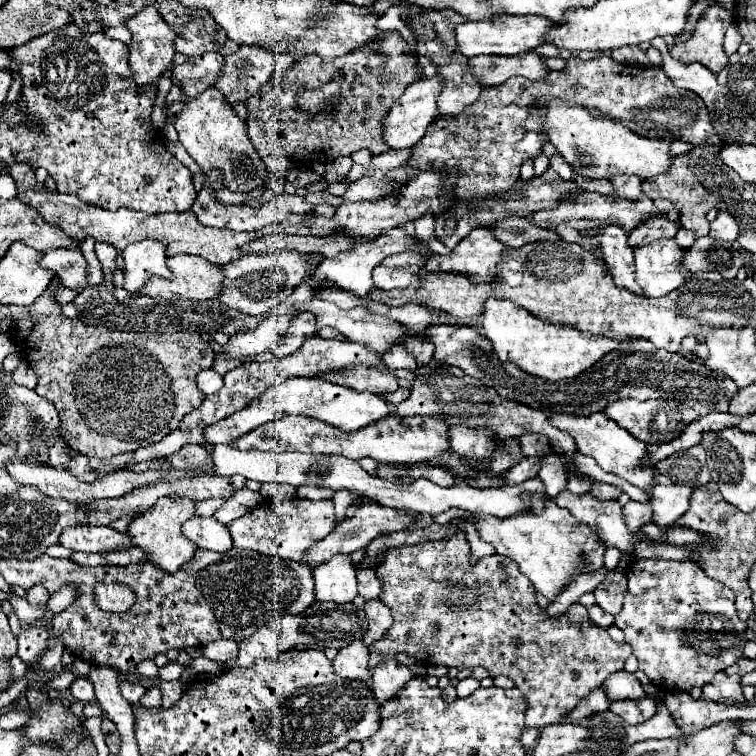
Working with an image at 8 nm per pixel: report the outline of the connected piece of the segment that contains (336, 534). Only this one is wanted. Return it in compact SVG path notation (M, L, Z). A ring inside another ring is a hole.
M365 499L365 503L359 507L359 511L357 511L357 515L355 515L353 519L343 519L343 521L335 527L335 531L331 531L331 535L327 535L327 539L321 539L319 543L315 543L315 547L311 547L311 551L307 551L307 561L305 561L305 563L311 565L311 567L317 567L317 565L329 561L333 555L339 555L339 553L341 553L341 555L351 555L351 553L357 551L357 549L365 549L379 533L383 533L383 531L387 531L387 533L403 531L403 529L407 529L415 519L417 519L415 513L411 513L411 515L399 515L397 509L383 507L383 505L375 503L375 501Z

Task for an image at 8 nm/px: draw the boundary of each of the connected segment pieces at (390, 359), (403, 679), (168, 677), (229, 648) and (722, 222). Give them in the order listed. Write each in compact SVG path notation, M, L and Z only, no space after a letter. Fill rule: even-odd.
M403 344L393 346L382 357L384 363L392 370L407 369L414 371L417 368L415 358L407 353Z
M381 661L371 677L371 691L379 703L385 703L395 697L395 693L415 675L411 669L399 661Z
M169 661L169 665L165 665L165 667L161 667L159 669L159 679L161 681L173 681L173 679L181 679L181 675L183 675L183 665L179 665L177 661Z
M219 639L219 641L209 643L207 647L203 647L203 655L207 659L221 661L221 663L227 663L227 661L235 659L237 653L239 653L239 643L235 643L231 639Z
M719 211L715 221L711 221L711 231L709 237L713 239L723 239L723 241L735 241L739 233L737 221L729 211Z

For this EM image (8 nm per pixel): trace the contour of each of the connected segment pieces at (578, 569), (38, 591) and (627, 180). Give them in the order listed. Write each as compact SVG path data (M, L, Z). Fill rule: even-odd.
M551 499L545 503L543 515L525 513L509 519L479 517L481 521L475 523L479 537L485 543L491 543L499 555L515 561L519 571L529 577L535 591L551 603L579 573L593 573L603 567L603 543L595 539L595 531L585 523L579 523L567 509L557 507Z
M35 585L35 587L31 587L31 589L27 591L27 601L29 601L31 605L47 607L49 597L51 597L51 595L45 591L45 587L39 587L39 585Z
M615 175L609 179L615 187L609 199L625 199L625 201L639 201L641 199L641 179L633 175Z

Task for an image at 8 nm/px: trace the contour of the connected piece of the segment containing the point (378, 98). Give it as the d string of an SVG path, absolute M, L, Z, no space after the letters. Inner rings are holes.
M389 31L389 35L383 35L363 49L329 63L319 59L319 55L307 55L287 71L279 85L271 77L257 95L247 99L249 117L245 123L249 139L263 159L285 155L299 163L329 163L359 149L369 149L375 155L385 153L389 149L381 137L383 117L393 101L403 95L407 85L417 81L417 67L417 57L409 53L407 43L397 31ZM327 81L337 81L341 85L341 99L335 111L309 115L295 109L295 95L299 89L315 89Z

